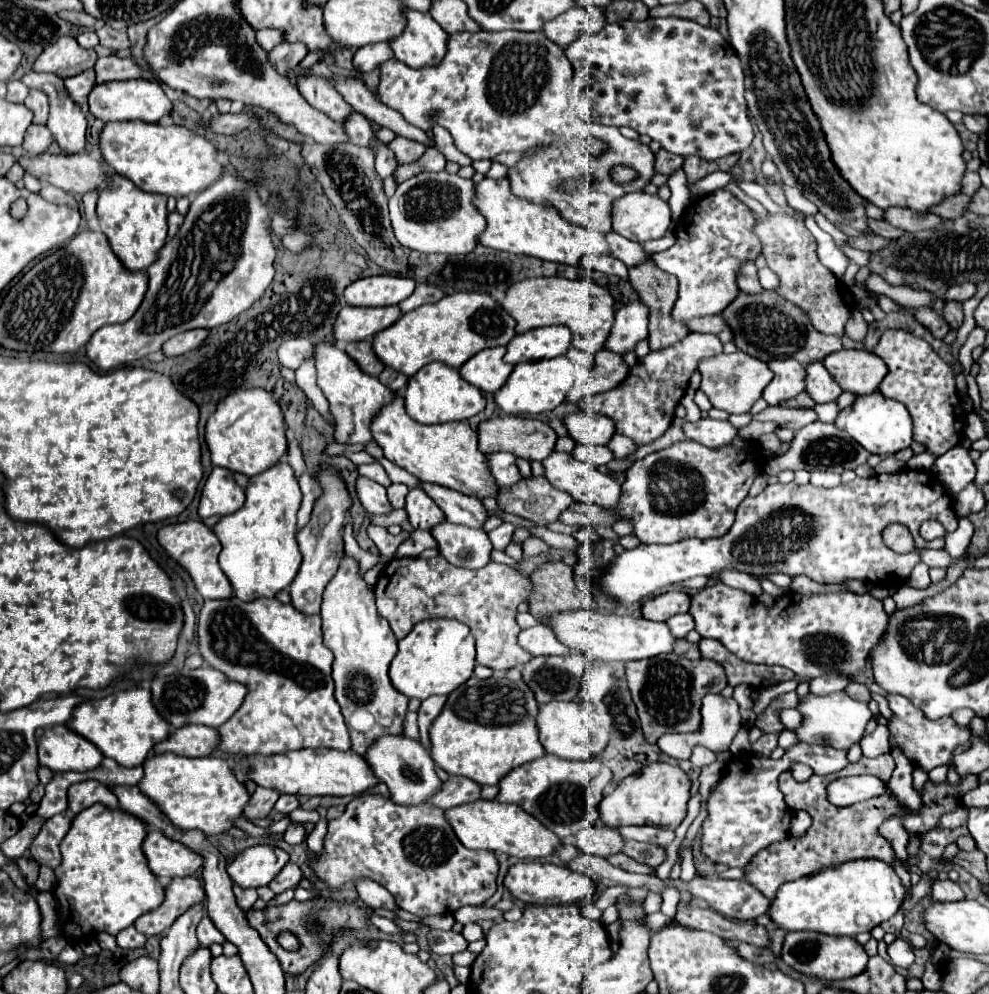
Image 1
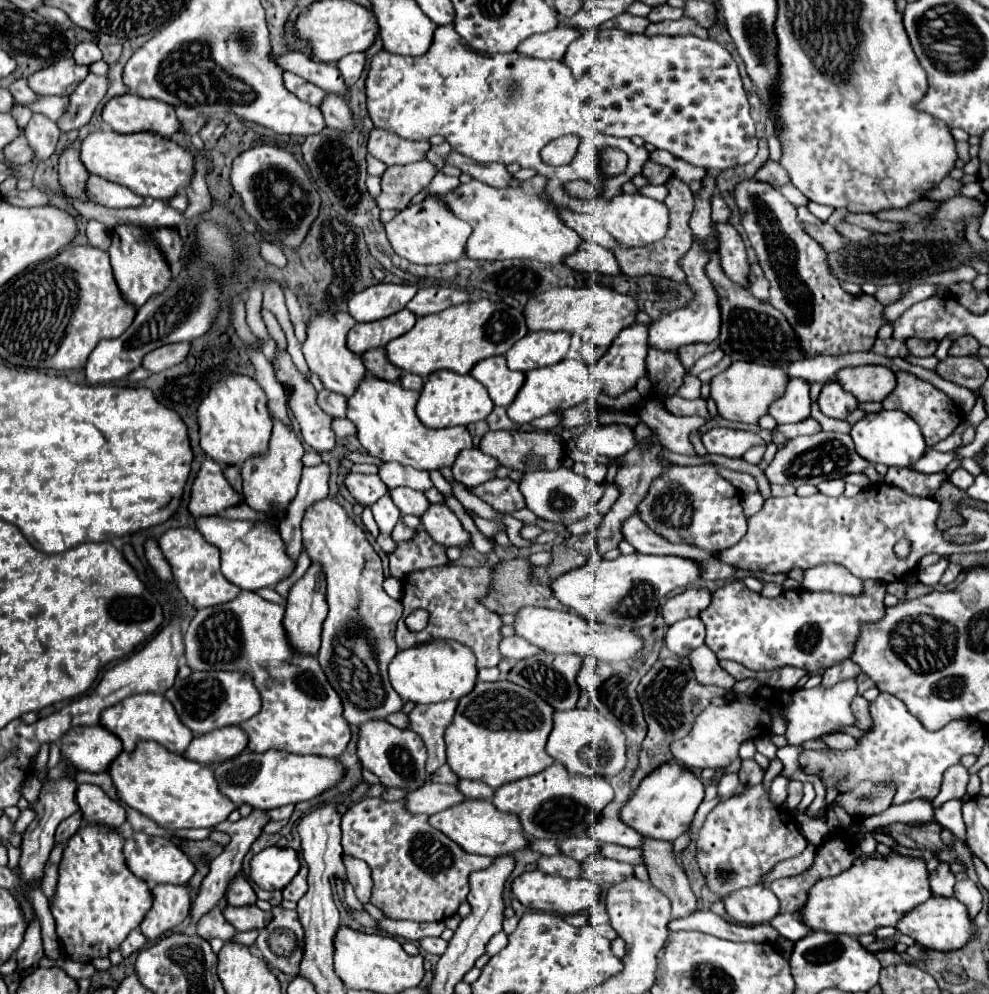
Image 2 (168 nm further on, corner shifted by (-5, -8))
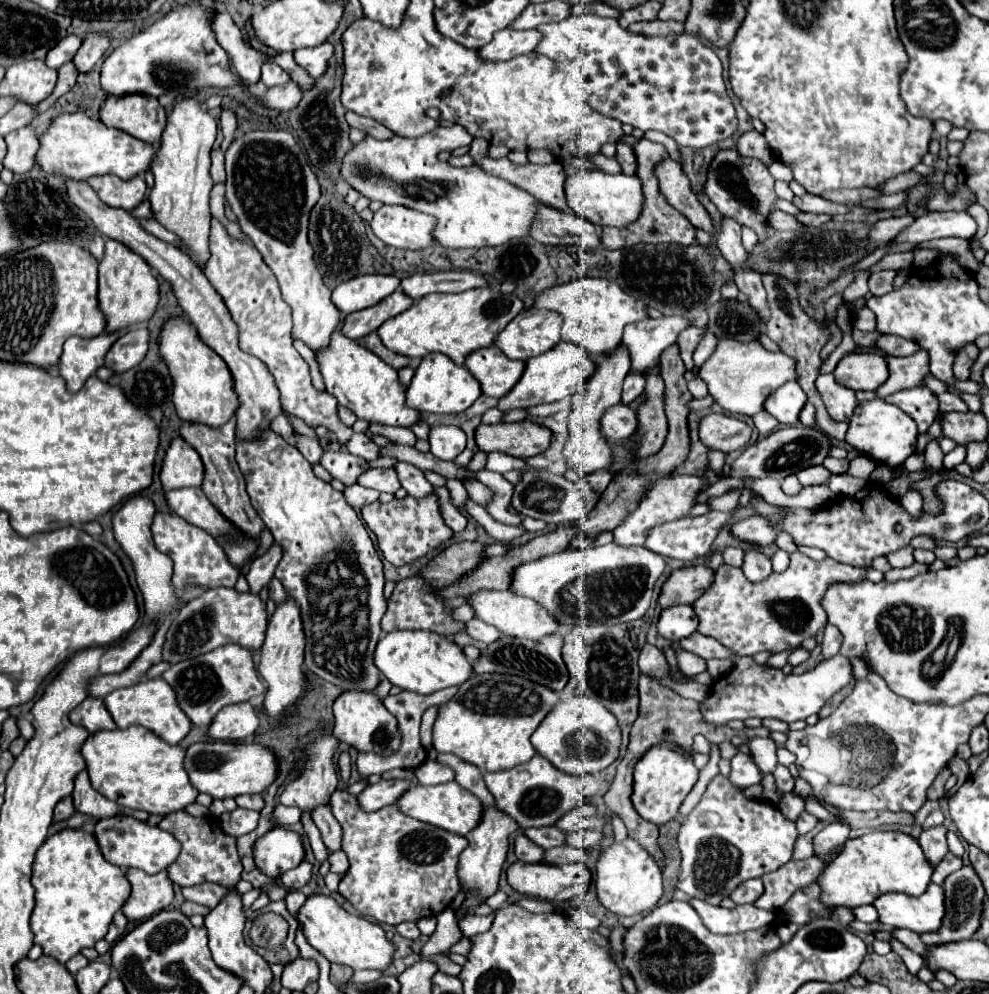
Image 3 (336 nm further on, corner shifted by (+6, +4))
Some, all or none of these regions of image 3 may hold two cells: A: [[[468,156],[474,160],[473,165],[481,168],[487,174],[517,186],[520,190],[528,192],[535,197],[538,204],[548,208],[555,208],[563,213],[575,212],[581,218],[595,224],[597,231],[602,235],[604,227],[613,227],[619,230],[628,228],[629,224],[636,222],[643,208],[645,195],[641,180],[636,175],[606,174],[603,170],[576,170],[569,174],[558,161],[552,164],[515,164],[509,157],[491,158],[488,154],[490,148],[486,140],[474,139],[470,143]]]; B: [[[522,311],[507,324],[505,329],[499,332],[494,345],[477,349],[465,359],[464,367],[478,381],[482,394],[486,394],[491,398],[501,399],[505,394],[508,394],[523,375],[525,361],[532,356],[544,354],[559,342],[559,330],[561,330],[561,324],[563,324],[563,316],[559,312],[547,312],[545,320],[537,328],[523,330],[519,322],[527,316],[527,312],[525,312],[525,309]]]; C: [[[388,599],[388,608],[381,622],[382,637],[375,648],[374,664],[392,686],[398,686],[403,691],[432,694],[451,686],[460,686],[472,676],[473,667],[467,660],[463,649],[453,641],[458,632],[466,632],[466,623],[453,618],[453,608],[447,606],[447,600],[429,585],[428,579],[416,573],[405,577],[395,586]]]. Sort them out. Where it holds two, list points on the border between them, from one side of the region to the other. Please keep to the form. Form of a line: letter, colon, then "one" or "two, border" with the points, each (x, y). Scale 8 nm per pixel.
A: two, border (567, 174), (564, 177), (563, 191), (566, 204), (572, 210)
B: two, border (493, 345), (496, 345), (508, 357), (524, 361)
C: two, border (382, 633), (404, 629), (424, 629), (452, 639)

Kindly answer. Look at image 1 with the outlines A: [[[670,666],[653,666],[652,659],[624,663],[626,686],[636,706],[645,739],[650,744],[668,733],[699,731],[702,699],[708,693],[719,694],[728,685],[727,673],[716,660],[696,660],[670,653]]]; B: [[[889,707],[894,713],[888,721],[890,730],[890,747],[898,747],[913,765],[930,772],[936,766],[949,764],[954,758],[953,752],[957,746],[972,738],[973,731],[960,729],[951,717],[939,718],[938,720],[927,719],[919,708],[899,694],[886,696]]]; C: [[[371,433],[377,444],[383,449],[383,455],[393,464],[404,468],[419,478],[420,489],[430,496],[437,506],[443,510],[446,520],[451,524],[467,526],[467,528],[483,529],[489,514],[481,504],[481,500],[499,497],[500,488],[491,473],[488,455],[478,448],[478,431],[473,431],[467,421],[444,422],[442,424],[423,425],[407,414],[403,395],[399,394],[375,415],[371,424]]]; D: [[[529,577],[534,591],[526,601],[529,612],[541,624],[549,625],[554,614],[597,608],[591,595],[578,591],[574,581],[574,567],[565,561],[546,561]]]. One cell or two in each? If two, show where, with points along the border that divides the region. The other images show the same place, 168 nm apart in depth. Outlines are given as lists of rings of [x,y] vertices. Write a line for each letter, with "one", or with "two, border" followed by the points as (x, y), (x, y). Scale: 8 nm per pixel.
A: one
B: one
C: two, border (420, 481), (436, 483), (465, 495), (473, 496), (480, 501)
D: one

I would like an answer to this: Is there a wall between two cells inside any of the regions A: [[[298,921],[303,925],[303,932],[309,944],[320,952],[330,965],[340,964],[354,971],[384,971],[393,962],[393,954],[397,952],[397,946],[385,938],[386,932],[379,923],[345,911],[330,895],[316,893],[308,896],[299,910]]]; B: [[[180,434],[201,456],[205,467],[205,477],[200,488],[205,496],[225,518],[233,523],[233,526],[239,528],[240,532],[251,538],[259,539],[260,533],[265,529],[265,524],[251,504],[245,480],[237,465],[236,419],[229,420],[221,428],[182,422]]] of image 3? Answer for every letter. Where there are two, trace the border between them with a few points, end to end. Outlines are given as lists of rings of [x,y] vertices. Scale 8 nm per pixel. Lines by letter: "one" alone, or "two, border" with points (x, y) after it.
A: one
B: one

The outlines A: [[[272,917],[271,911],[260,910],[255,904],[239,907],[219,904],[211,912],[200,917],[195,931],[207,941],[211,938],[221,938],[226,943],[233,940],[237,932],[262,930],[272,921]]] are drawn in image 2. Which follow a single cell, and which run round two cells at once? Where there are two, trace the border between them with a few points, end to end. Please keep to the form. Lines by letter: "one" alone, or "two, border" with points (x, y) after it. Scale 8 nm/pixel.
A: two, border (223, 906), (221, 910), (222, 915), (238, 931)

